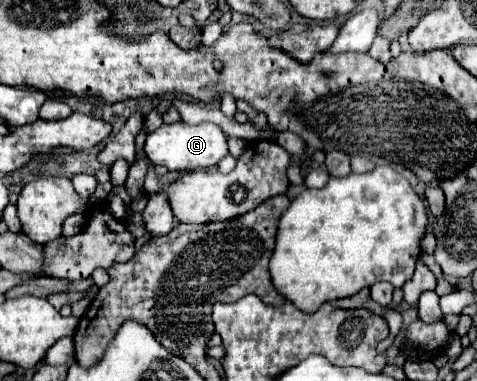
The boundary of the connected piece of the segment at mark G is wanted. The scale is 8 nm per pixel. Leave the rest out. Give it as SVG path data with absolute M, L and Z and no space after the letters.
M184 121L162 125L146 137L144 153L154 165L166 165L170 171L194 171L194 169L208 169L216 167L220 159L228 155L226 133L216 123L198 123L188 125Z

